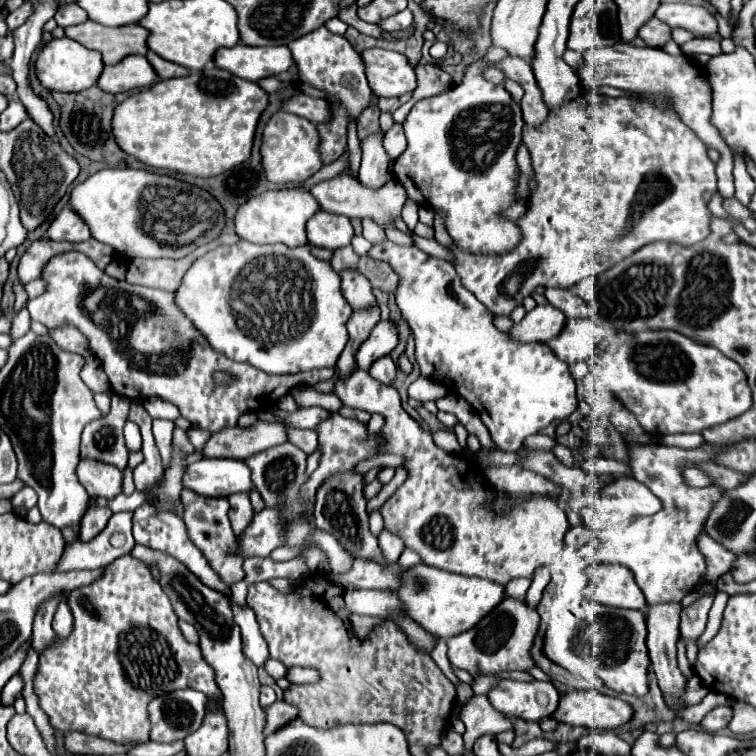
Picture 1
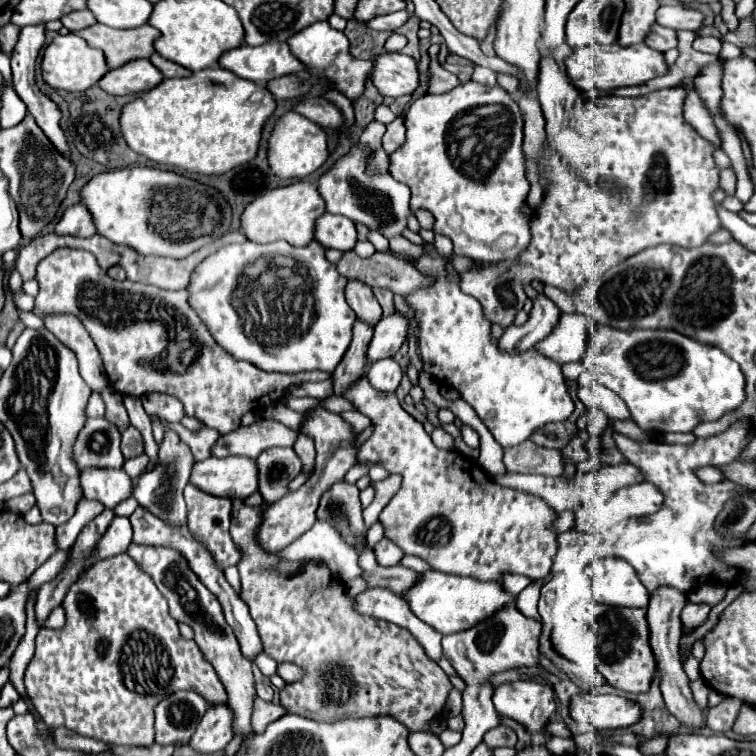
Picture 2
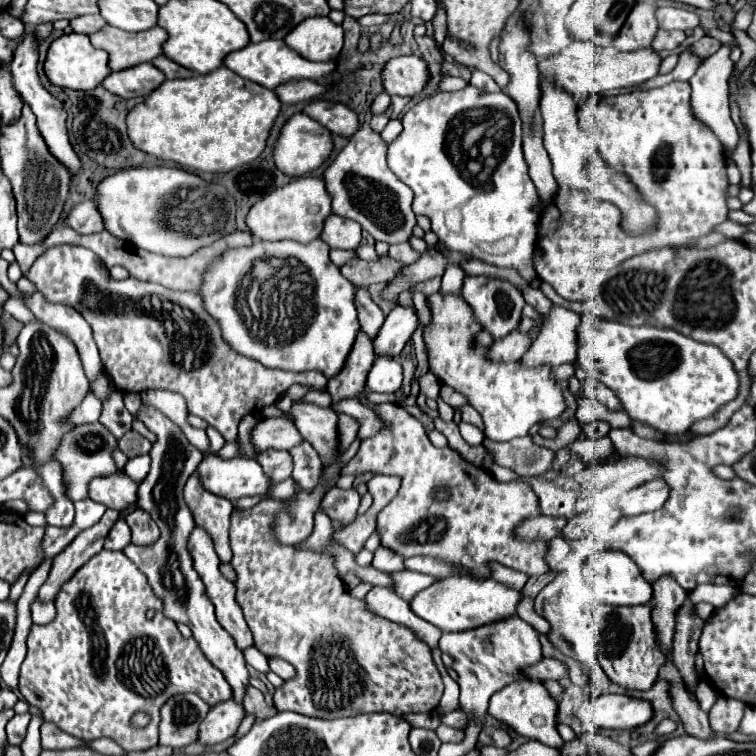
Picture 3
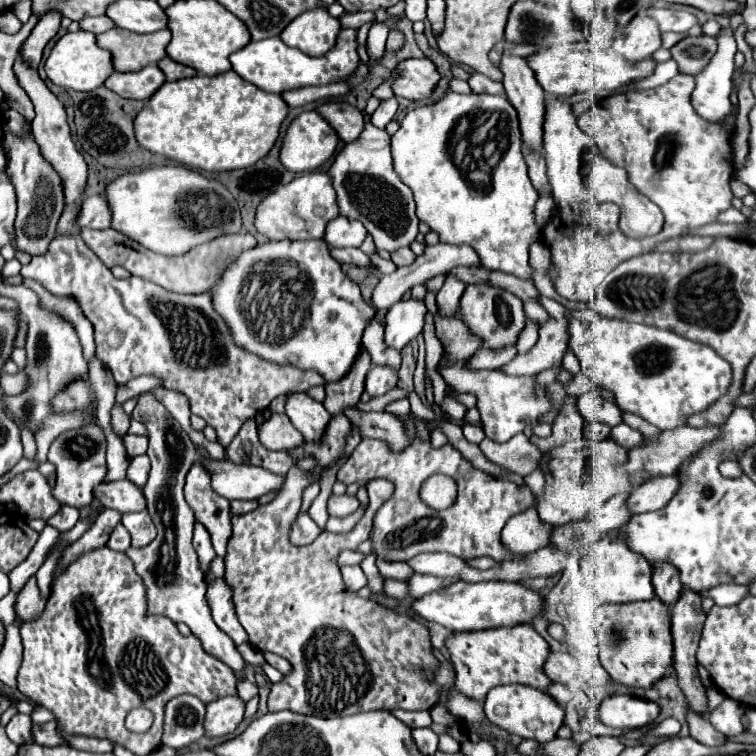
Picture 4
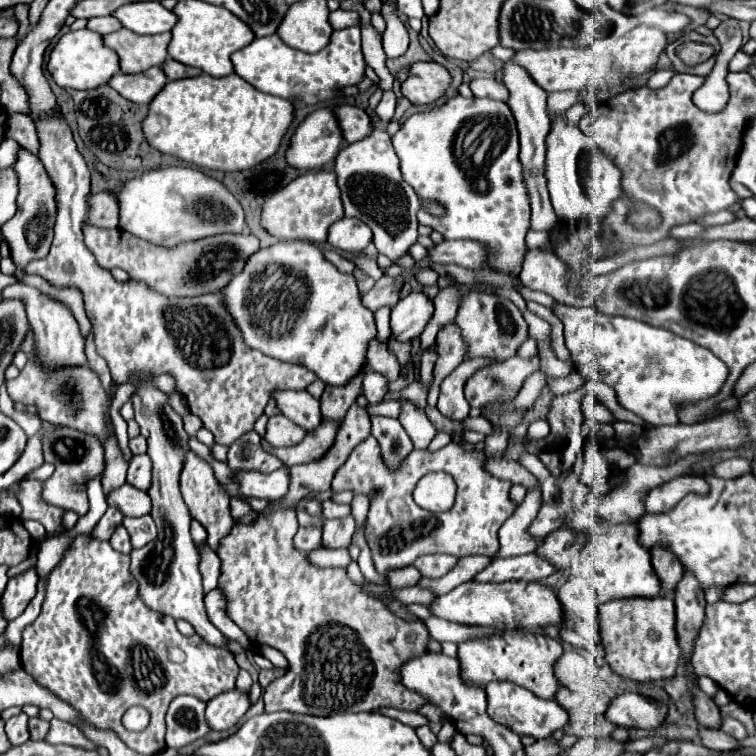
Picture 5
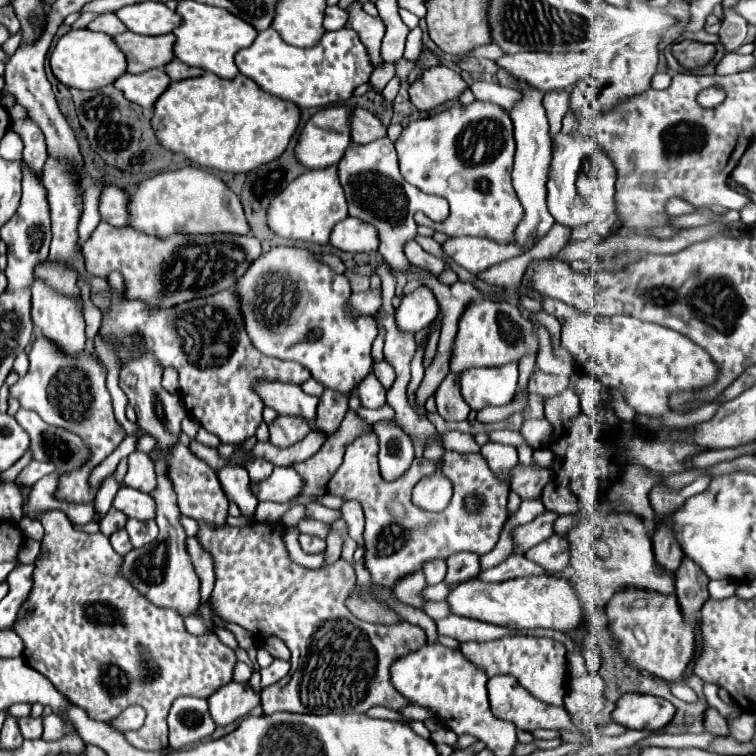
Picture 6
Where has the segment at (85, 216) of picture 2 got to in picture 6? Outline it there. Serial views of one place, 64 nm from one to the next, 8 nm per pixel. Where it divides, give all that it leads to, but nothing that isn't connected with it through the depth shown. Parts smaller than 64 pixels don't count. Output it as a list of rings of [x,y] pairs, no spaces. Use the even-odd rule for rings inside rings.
[[[118,186],[104,188],[100,196],[100,216],[104,222],[112,226],[126,226],[128,224],[128,192]]]

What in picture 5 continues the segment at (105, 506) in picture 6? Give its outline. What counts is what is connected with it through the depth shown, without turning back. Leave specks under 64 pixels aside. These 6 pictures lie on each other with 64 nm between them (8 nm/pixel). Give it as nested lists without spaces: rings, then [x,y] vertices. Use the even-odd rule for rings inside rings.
[[[114,434],[106,440],[104,456],[106,456],[106,472],[102,478],[102,488],[104,488],[104,494],[108,496],[112,490],[116,490],[126,482],[126,468],[128,468]]]

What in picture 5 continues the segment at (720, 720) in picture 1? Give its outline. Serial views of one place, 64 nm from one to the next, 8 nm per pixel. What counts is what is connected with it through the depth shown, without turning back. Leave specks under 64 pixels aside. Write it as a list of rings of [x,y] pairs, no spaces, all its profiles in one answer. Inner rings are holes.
[[[722,718],[722,720],[724,720],[724,724],[722,724],[722,732],[734,736],[736,740],[744,740],[744,738],[748,736],[746,726],[744,726],[742,722],[738,722],[738,720],[734,720],[734,718]]]

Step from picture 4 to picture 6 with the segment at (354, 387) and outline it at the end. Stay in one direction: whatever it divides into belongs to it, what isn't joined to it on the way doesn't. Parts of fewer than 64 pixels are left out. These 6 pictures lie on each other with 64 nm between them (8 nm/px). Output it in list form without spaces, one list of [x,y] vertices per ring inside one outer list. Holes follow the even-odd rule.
[[[324,390],[316,410],[314,428],[326,436],[334,434],[340,428],[340,422],[346,416],[346,410],[348,410],[348,396],[340,396],[338,392]]]

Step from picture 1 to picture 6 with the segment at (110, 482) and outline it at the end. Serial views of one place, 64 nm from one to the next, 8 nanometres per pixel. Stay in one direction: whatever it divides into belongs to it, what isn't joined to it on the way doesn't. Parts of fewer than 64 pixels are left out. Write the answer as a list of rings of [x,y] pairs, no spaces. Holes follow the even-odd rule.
[[[124,486],[118,490],[112,506],[120,512],[124,512],[126,516],[130,518],[136,518],[136,520],[154,520],[156,518],[156,504],[152,500],[150,494],[144,494],[144,492],[138,492],[130,486]]]

